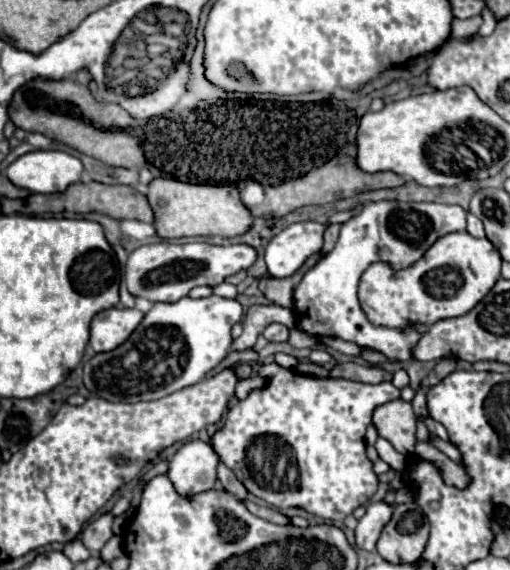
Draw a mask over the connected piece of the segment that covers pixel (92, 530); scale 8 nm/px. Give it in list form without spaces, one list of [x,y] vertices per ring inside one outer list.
[[[102,513],[98,515],[94,521],[90,521],[84,531],[80,533],[80,539],[82,543],[92,551],[92,553],[98,553],[106,541],[114,535],[112,533],[112,523],[114,523],[114,515],[112,513]]]

